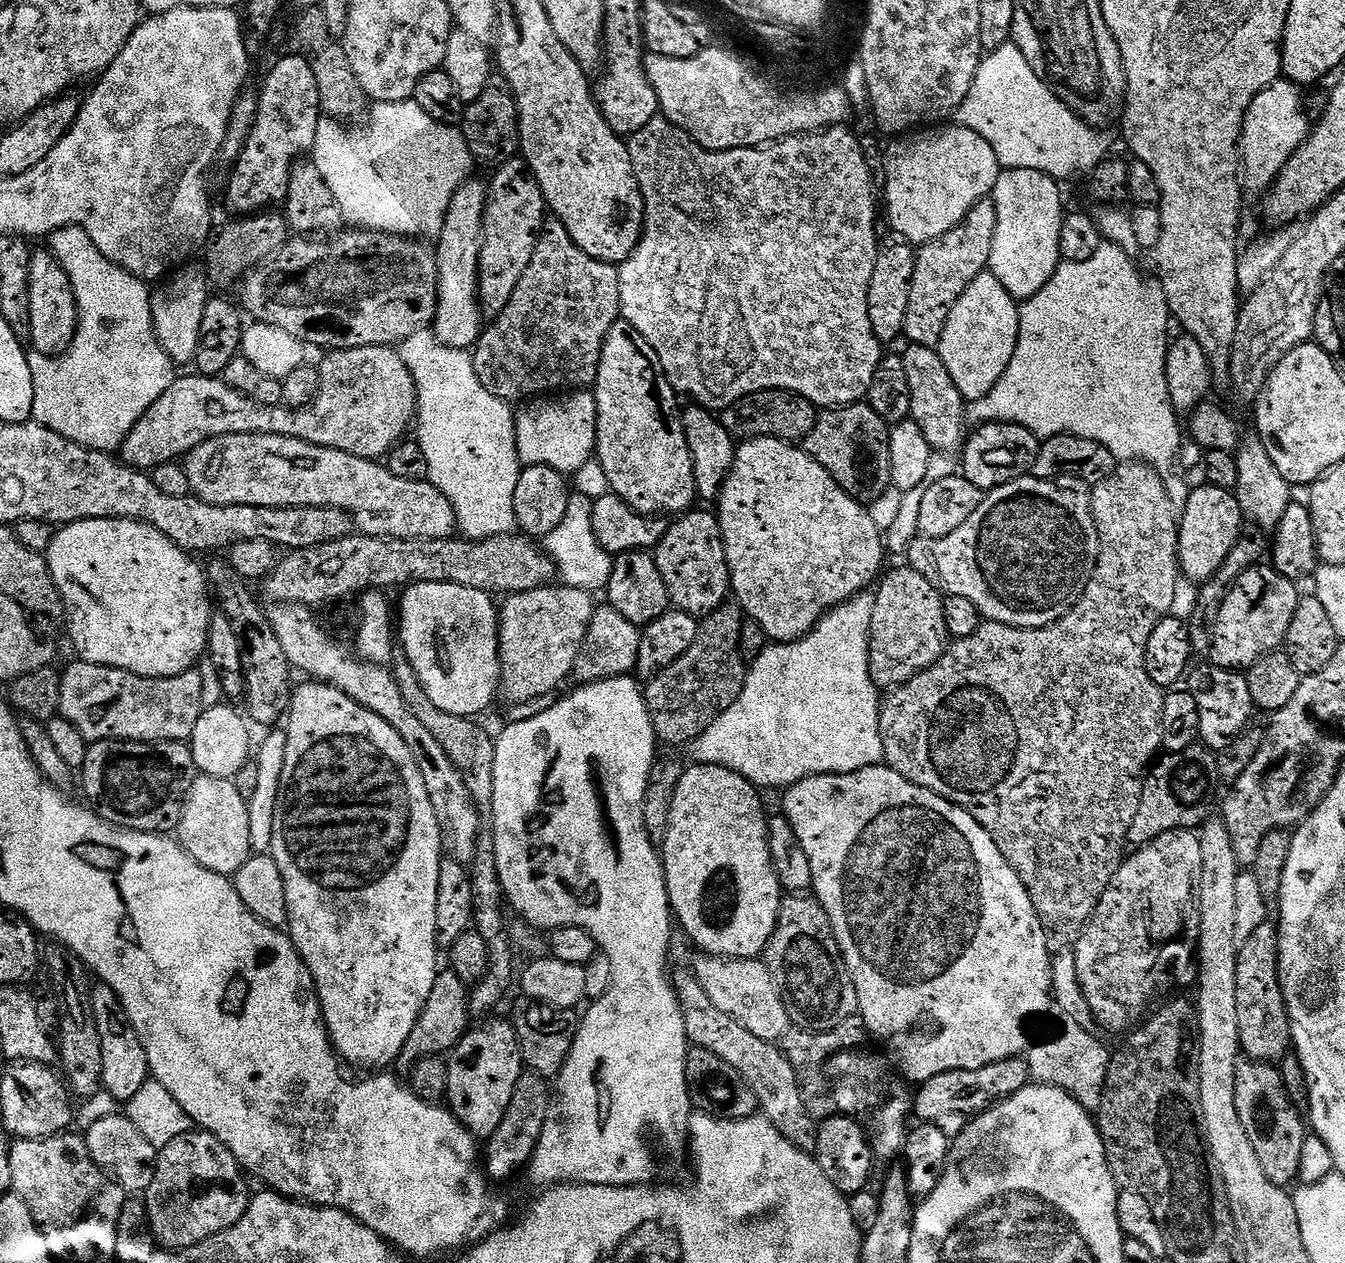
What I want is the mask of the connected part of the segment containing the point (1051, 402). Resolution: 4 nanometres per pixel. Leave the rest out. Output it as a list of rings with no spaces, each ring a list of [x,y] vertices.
[[[1101,243],[1098,254],[1086,262],[1062,262],[1056,267],[1056,273],[1042,286],[1034,298],[1023,301],[1019,305],[1020,309],[1020,329],[1018,330],[1018,346],[1014,350],[1014,358],[1010,358],[1010,366],[1006,366],[1006,374],[998,378],[994,390],[986,394],[980,400],[971,401],[966,408],[966,416],[969,421],[973,420],[973,425],[982,424],[1021,424],[1026,430],[1030,430],[1037,438],[1047,438],[1049,436],[1077,436],[1086,438],[1090,442],[1098,442],[1110,450],[1110,454],[1116,456],[1120,462],[1139,462],[1141,465],[1152,464],[1152,468],[1157,472],[1158,483],[1166,486],[1166,494],[1170,494],[1172,507],[1182,510],[1188,501],[1190,484],[1184,481],[1185,473],[1178,467],[1180,462],[1180,448],[1182,437],[1180,438],[1180,424],[1176,421],[1177,405],[1173,403],[1170,390],[1167,388],[1167,352],[1170,345],[1168,338],[1168,320],[1170,324],[1170,313],[1168,304],[1162,298],[1158,298],[1157,293],[1148,289],[1146,281],[1140,277],[1140,272],[1136,269],[1137,261],[1131,256],[1127,256],[1122,249],[1111,243]]]

